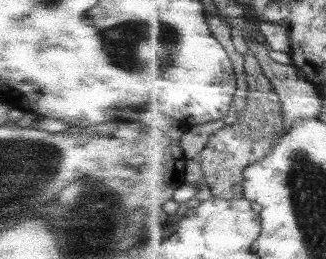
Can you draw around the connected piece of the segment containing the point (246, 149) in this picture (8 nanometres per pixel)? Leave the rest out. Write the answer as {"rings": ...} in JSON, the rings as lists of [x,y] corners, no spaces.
{"rings":[[[264,78],[249,82],[244,114],[238,116],[232,125],[220,128],[211,138],[207,147],[196,156],[205,178],[206,187],[217,198],[243,199],[243,173],[273,152],[279,139],[286,135],[286,120],[283,116],[282,100],[274,86]]]}

